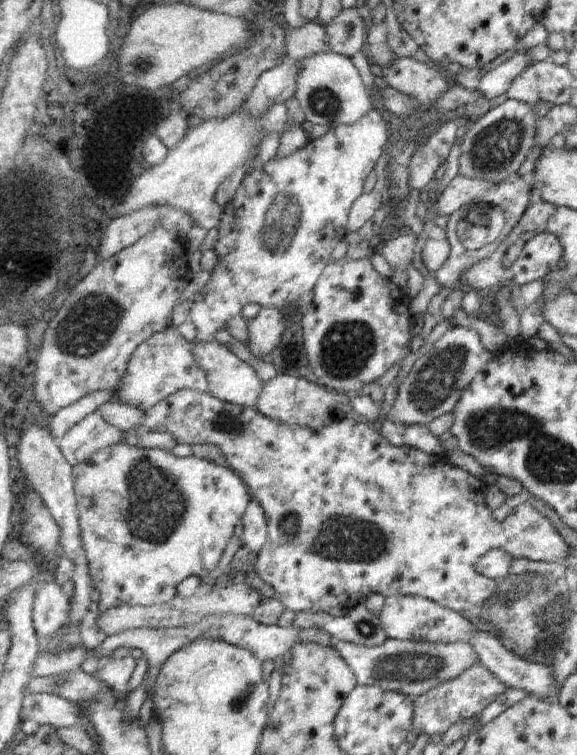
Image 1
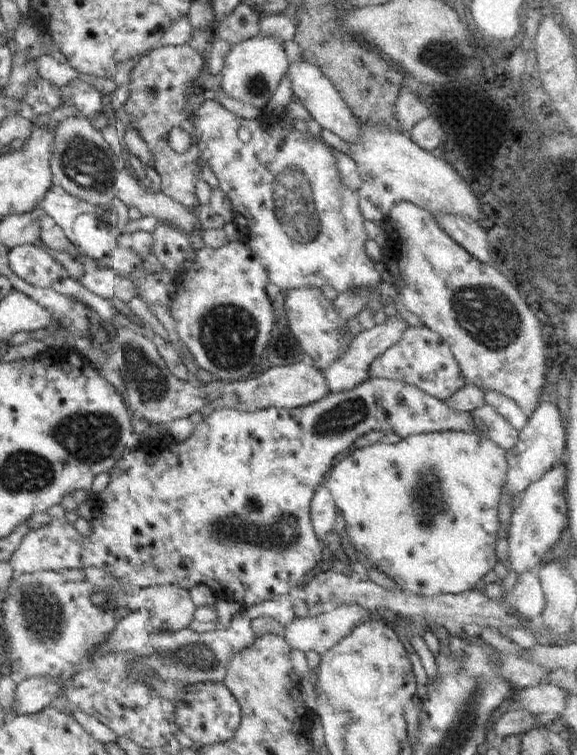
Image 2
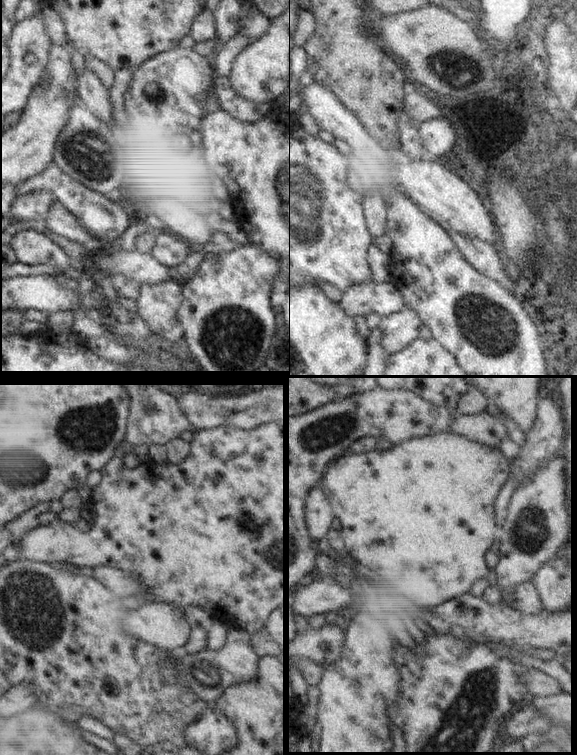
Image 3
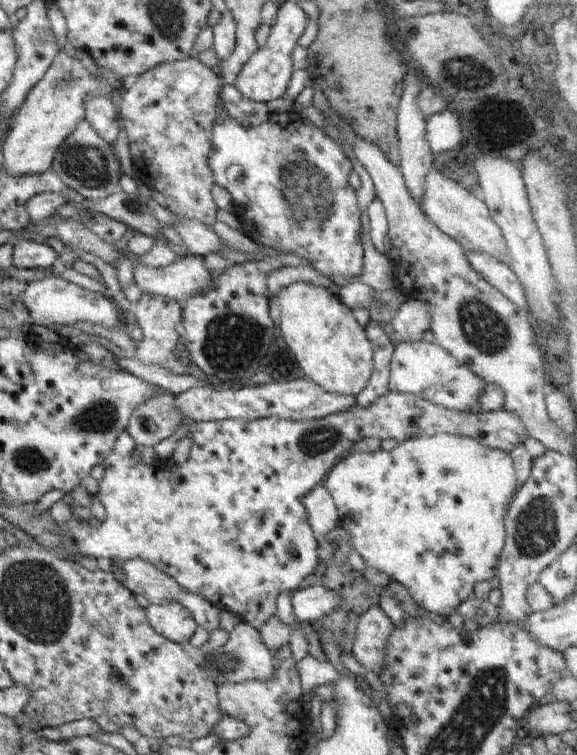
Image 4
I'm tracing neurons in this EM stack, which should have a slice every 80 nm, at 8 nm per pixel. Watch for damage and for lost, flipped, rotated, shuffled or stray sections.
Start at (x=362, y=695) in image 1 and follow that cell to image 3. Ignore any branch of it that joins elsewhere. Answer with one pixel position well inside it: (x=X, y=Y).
(x=212, y=734)

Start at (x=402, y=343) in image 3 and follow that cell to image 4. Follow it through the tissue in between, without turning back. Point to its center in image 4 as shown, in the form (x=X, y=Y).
(x=409, y=325)

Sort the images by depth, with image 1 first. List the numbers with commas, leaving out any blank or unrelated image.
1, 2, 3, 4

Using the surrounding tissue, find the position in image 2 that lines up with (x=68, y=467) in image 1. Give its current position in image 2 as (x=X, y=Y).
(x=507, y=456)

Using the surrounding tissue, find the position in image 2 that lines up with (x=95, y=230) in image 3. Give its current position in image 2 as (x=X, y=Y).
(x=94, y=248)

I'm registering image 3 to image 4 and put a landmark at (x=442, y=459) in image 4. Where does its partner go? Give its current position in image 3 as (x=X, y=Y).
(x=436, y=456)

